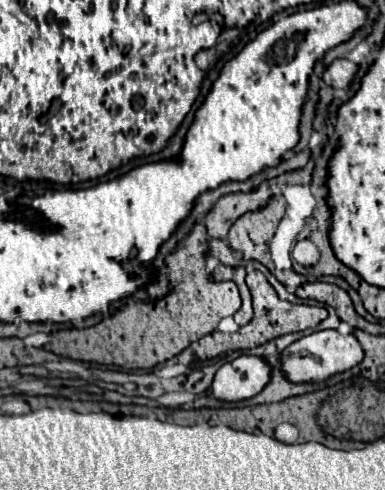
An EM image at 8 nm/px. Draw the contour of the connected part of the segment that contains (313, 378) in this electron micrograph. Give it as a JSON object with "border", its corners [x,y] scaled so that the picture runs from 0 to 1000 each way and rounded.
{"border":[[[831,673],[810,678],[800,686],[784,686],[779,694],[758,698],[727,718],[732,759],[738,767],[764,784],[805,784],[805,780],[842,780],[847,771],[899,759],[919,751],[945,731],[945,718],[935,710],[935,698],[919,682],[888,682],[878,673]]]}

